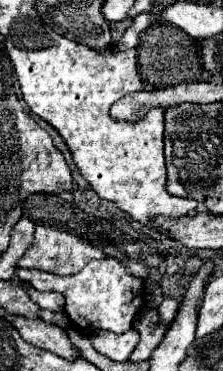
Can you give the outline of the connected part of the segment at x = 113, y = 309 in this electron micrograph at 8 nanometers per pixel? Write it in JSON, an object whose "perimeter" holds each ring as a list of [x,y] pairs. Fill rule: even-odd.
{"perimeter":[[[103,258],[103,260],[91,260],[91,262],[89,262],[89,264],[87,264],[87,266],[85,266],[85,268],[81,270],[81,272],[77,272],[77,274],[71,274],[71,276],[57,276],[57,274],[51,274],[51,272],[41,272],[41,270],[17,270],[17,276],[19,276],[21,280],[25,280],[25,282],[29,282],[29,284],[31,284],[31,286],[33,286],[35,290],[39,290],[41,292],[43,291],[61,292],[61,294],[65,296],[65,313],[67,314],[67,316],[69,316],[70,320],[78,320],[73,322],[73,324],[77,324],[78,328],[83,328],[83,326],[85,326],[85,328],[91,328],[91,330],[111,330],[111,332],[117,332],[117,334],[121,334],[121,332],[125,332],[125,330],[129,330],[129,328],[133,326],[133,316],[135,316],[135,314],[137,314],[137,312],[141,310],[141,306],[143,306],[143,280],[141,280],[141,278],[137,278],[137,276],[133,276],[133,274],[129,272],[129,268],[127,268],[127,264],[125,264],[125,262],[121,262],[121,260],[117,260],[117,258]],[[103,260],[105,260],[105,262],[103,262]],[[101,262],[103,262],[103,264],[107,264],[107,266],[111,268],[111,272],[99,272],[99,270],[101,270]],[[113,270],[115,270],[115,272],[113,272]]]}

